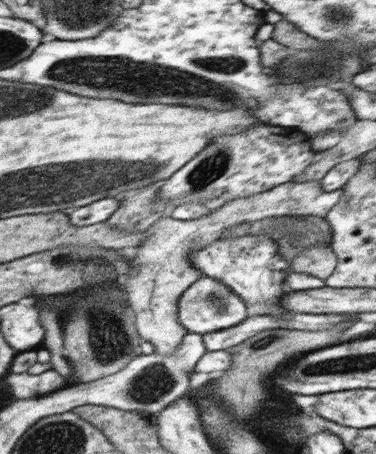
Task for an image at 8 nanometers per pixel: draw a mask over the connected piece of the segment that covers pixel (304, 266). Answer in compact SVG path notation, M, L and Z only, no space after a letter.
M331 246L306 248L306 252L298 254L298 258L291 261L291 270L309 274L325 281L336 268L337 256Z

